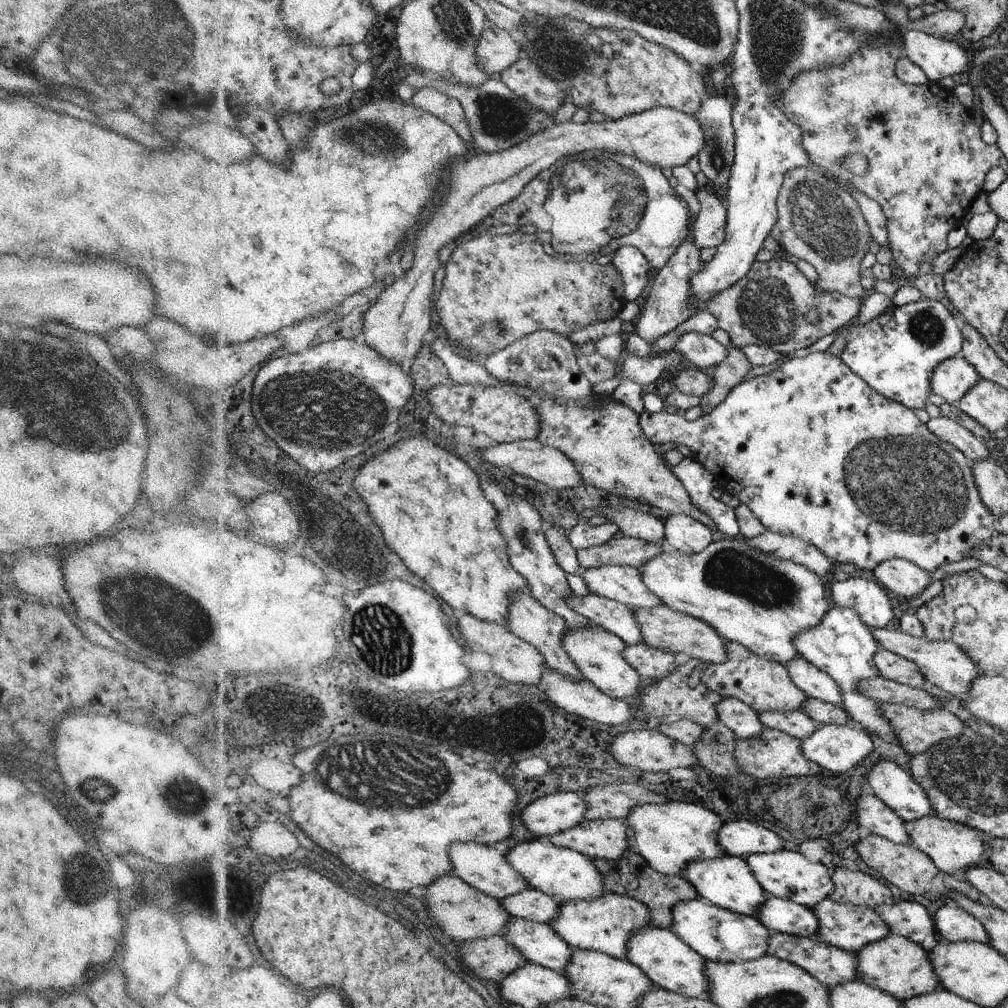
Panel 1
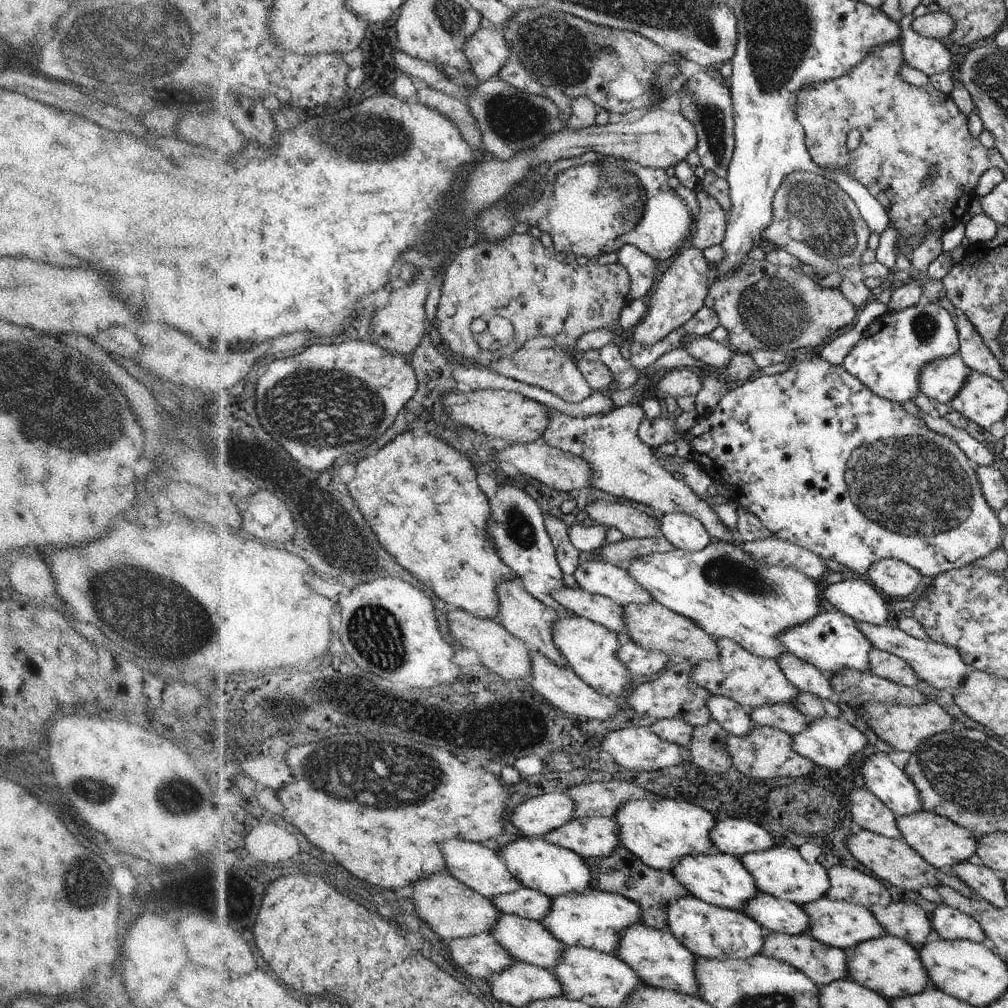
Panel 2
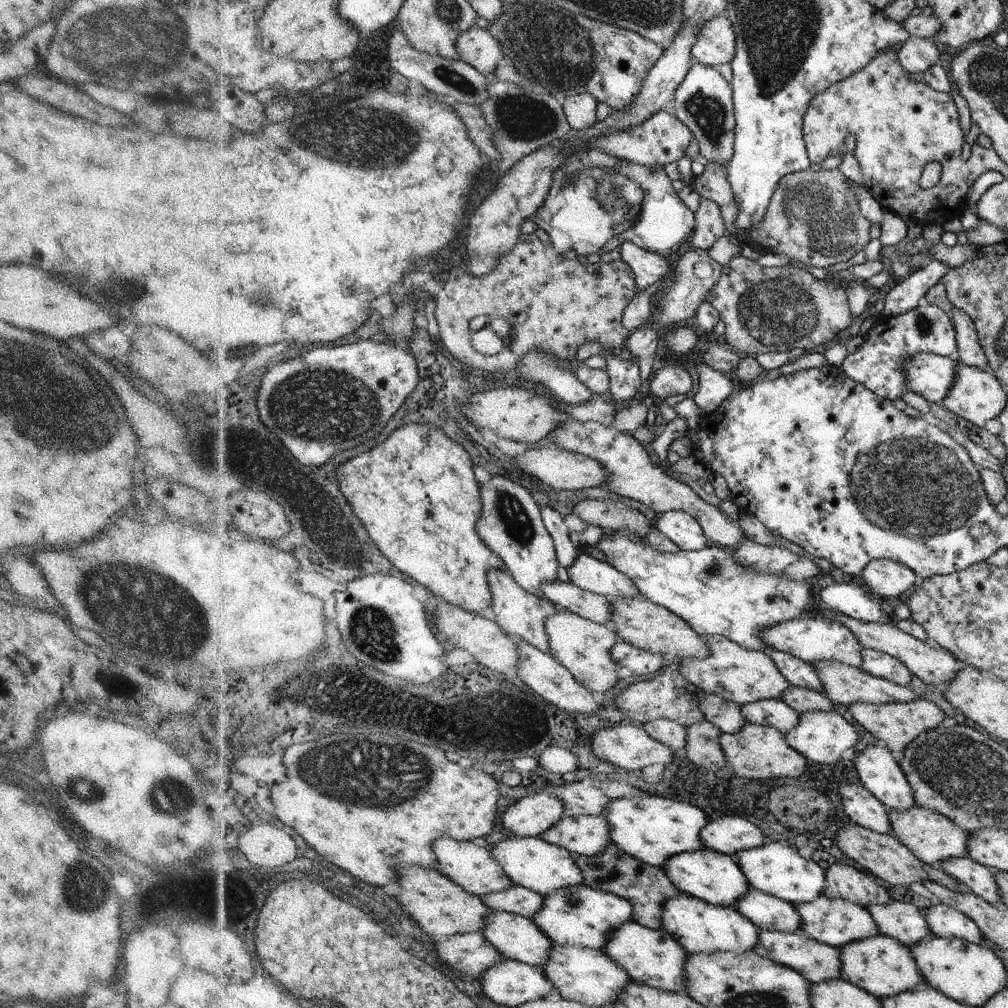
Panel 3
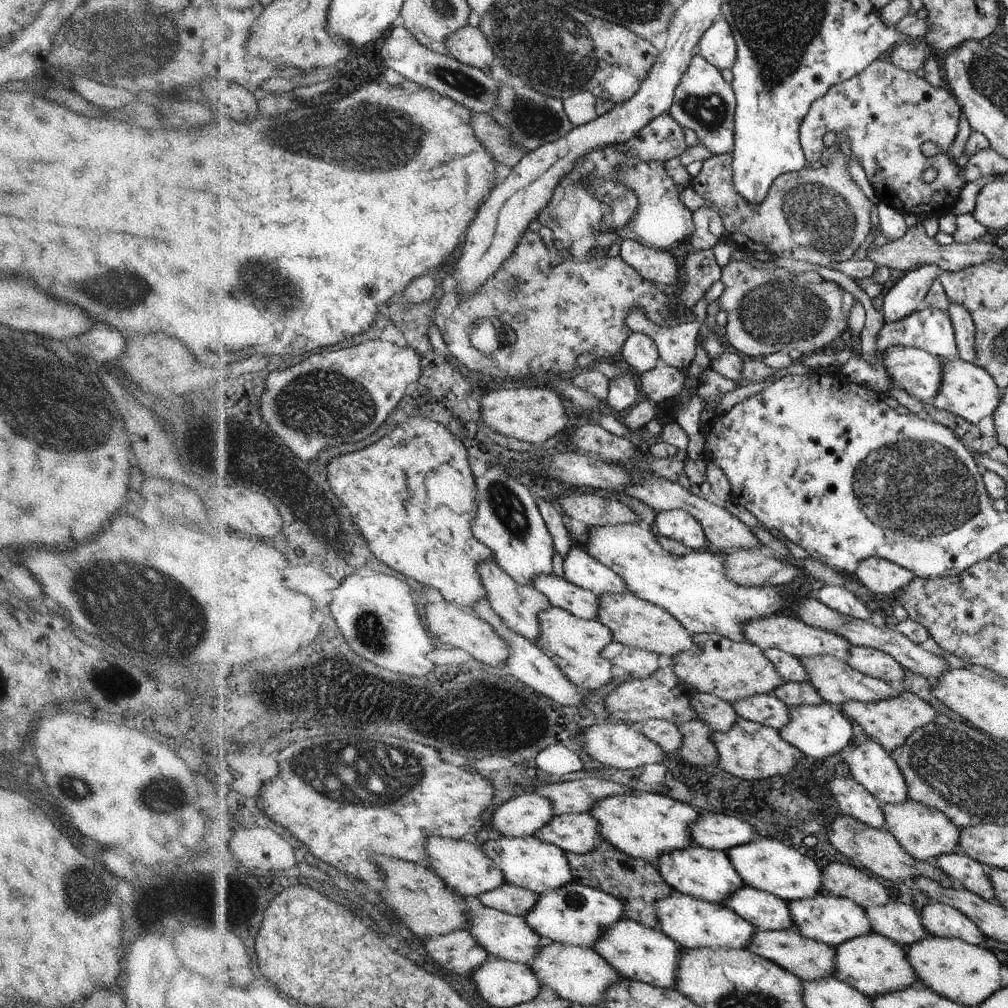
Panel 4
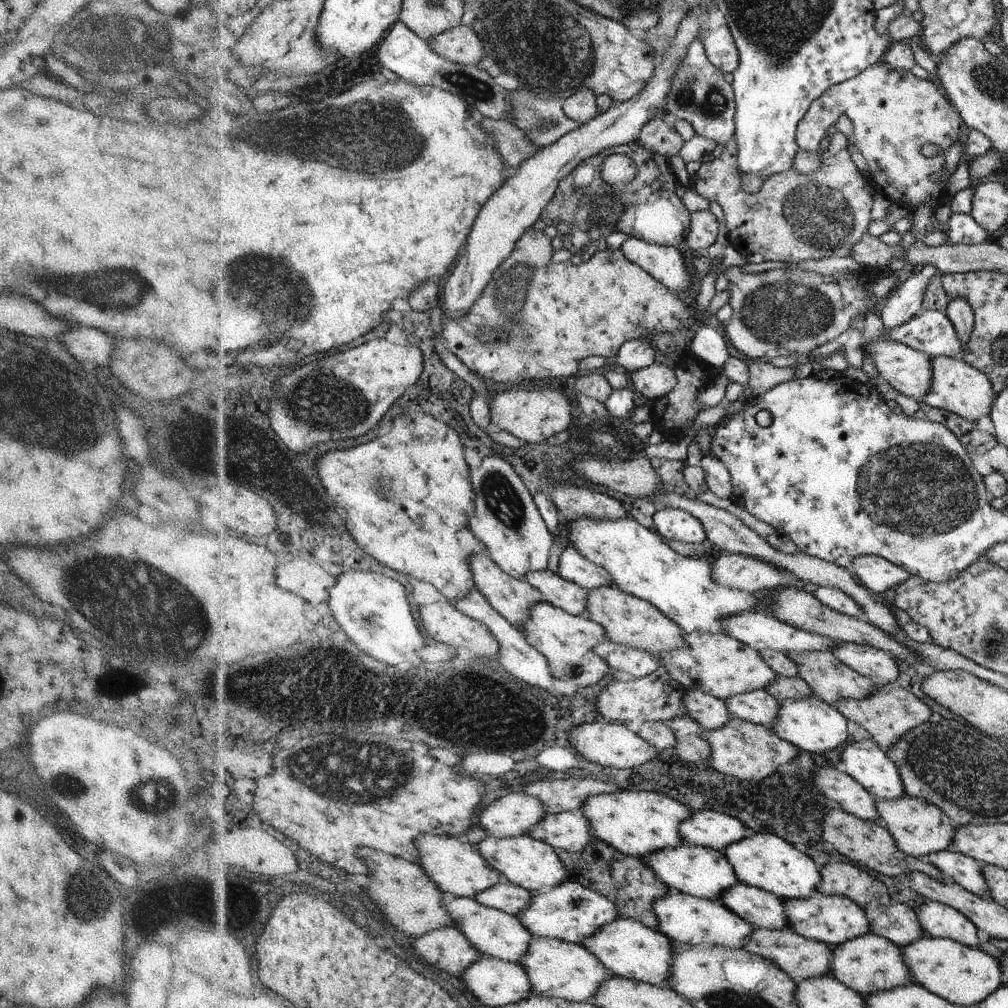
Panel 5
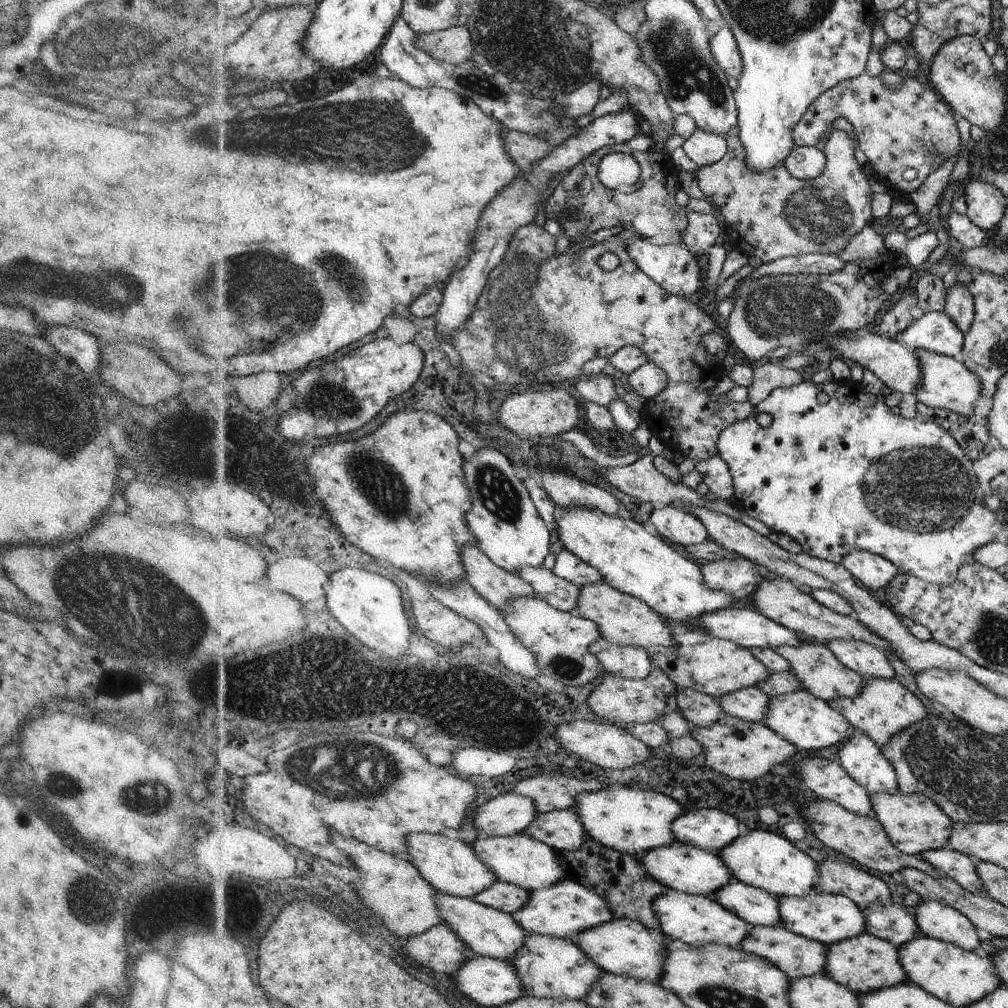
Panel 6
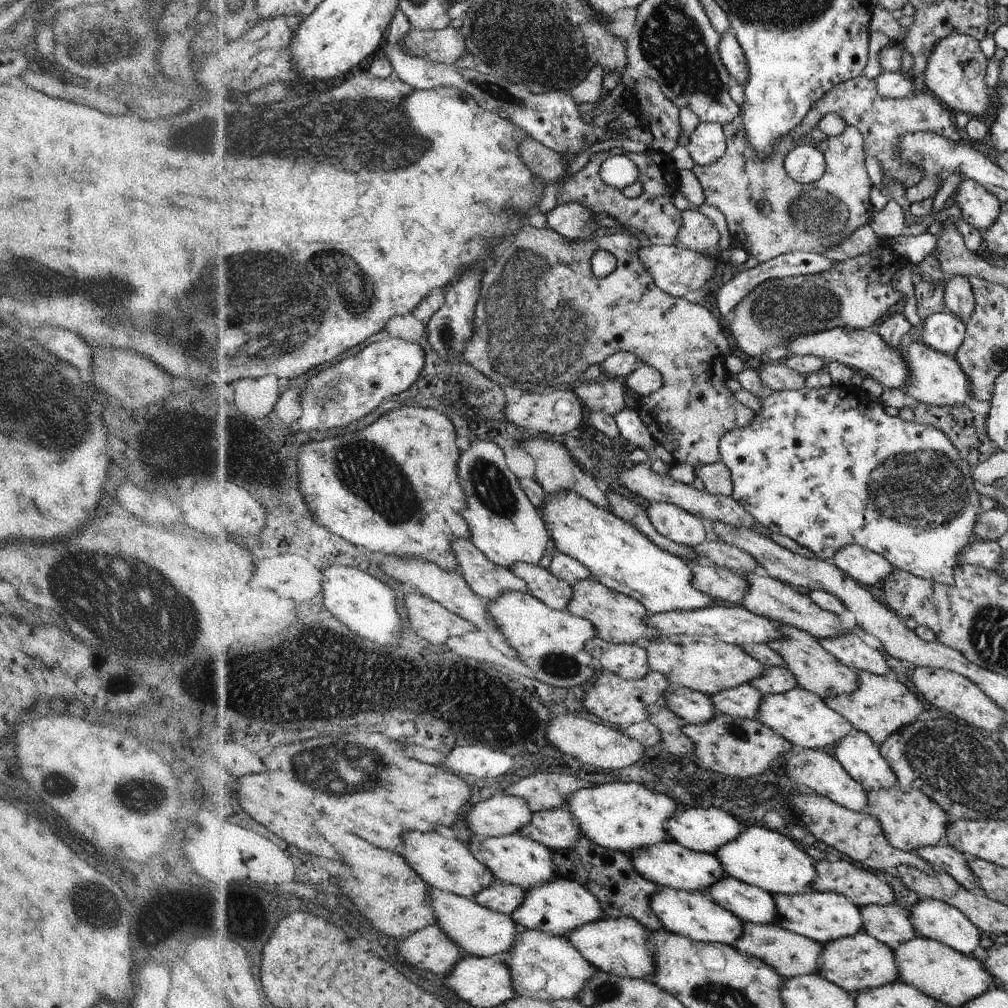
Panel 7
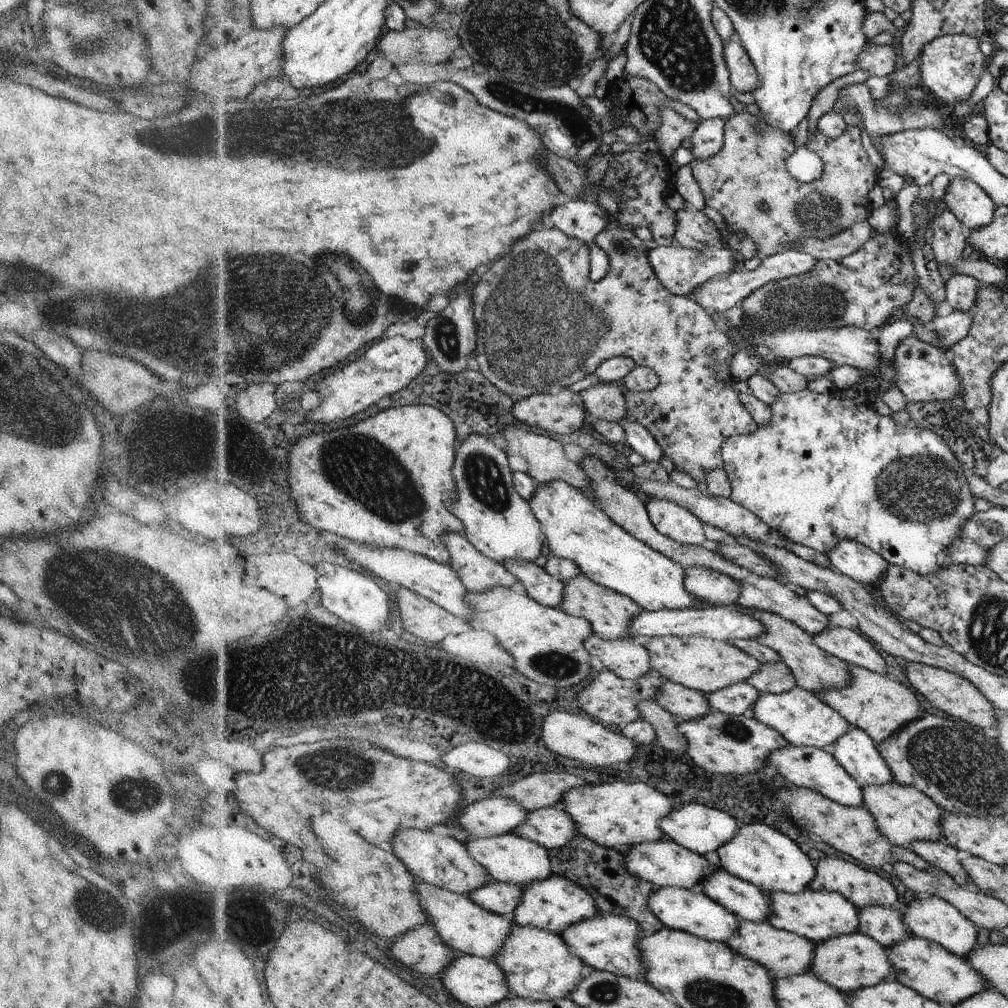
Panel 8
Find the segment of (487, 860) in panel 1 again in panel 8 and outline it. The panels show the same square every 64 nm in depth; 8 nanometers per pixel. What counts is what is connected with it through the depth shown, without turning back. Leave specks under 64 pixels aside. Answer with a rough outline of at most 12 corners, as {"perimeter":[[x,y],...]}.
{"perimeter":[[405,829],[391,849],[418,880],[469,896],[490,880],[465,842]]}

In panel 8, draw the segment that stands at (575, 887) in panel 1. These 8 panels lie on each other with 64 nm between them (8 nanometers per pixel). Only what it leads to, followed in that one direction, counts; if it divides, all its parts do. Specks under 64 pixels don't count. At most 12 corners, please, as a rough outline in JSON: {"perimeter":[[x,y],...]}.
{"perimeter":[[515,833],[465,844],[492,881],[553,874],[548,850]]}

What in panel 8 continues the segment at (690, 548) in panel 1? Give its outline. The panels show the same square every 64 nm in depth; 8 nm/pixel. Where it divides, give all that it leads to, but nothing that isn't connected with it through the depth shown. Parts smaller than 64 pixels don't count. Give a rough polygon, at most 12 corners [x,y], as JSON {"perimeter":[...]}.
{"perimeter":[[650,499],[651,522],[689,546],[706,540],[703,522],[686,507]]}

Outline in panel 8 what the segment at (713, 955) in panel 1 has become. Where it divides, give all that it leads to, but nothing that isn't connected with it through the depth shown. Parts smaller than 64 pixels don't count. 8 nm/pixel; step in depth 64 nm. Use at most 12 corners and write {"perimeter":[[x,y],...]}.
{"perimeter":[[656,888],[666,929],[709,942],[737,934],[736,915],[699,889]]}

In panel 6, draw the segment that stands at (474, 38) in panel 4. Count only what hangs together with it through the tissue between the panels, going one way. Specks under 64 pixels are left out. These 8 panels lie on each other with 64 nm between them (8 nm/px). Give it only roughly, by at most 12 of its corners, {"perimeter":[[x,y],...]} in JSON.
{"perimeter":[[464,25],[418,34],[418,46],[436,60],[475,62]]}

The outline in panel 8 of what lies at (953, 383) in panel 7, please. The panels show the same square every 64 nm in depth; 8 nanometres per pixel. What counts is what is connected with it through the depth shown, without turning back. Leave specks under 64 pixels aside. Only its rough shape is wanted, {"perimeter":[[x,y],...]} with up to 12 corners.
{"perimeter":[[908,336],[896,346],[896,388],[908,401],[957,400],[949,353]]}

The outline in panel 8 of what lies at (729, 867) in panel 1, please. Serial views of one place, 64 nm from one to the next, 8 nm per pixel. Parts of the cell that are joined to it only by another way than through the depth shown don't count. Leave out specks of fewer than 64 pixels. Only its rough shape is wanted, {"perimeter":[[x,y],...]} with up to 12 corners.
{"perimeter":[[669,838],[622,850],[655,888],[698,889],[718,868]]}

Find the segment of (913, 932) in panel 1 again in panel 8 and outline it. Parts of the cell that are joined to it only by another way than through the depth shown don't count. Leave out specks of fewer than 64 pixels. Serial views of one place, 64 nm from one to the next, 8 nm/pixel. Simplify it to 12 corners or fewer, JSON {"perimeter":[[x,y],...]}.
{"perimeter":[[898,907],[859,909],[858,931],[887,948],[913,936]]}

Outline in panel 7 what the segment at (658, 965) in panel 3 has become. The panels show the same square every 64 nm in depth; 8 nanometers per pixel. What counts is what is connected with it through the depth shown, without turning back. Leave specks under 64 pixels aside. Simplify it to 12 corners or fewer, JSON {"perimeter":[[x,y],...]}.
{"perimeter":[[606,916],[567,939],[597,971],[649,980],[648,932]]}

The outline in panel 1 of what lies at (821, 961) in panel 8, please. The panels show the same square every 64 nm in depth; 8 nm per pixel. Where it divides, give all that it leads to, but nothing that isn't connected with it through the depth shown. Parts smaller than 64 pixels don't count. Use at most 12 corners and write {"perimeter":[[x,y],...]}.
{"perimeter":[[891,932],[857,955],[857,978],[901,1001],[941,985],[928,952]]}

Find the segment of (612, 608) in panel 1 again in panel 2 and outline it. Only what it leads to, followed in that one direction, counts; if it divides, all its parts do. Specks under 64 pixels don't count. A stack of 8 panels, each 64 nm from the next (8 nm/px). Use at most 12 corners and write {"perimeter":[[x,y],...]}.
{"perimeter":[[566,585],[551,595],[569,613],[627,638],[613,599]]}

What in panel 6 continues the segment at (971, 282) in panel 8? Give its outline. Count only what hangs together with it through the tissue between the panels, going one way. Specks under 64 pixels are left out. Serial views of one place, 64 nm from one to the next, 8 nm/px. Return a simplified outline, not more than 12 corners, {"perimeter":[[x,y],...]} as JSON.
{"perimeter":[[964,284],[947,288],[944,311],[960,330],[975,320],[975,303]]}

